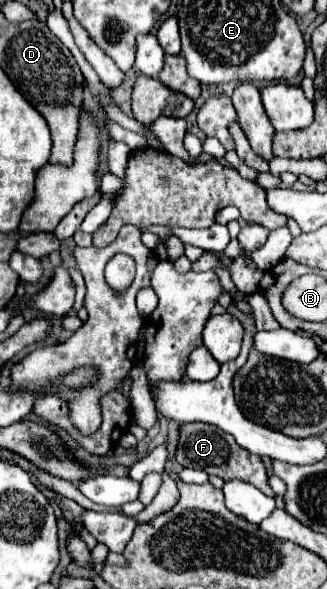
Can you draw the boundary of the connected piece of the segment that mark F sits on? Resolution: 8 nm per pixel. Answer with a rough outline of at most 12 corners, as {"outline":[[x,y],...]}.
{"outline":[[184,424],[176,460],[274,494],[262,460],[224,430]]}

